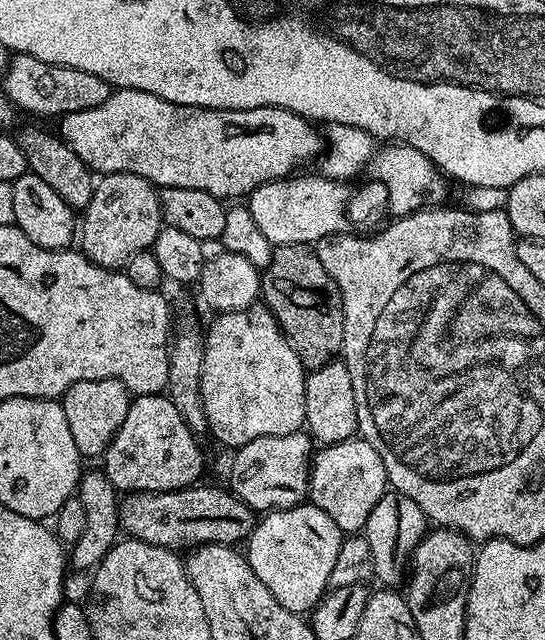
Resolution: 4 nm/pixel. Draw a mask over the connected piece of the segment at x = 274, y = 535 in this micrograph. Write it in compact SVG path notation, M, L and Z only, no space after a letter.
M305 502L294 508L277 508L257 519L246 541L246 555L254 574L262 578L278 603L291 612L308 614L329 589L330 570L334 570L341 539L334 518Z

